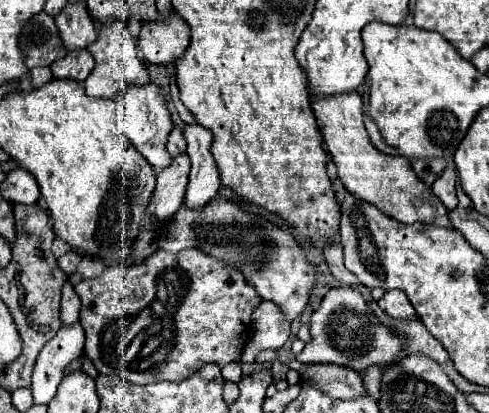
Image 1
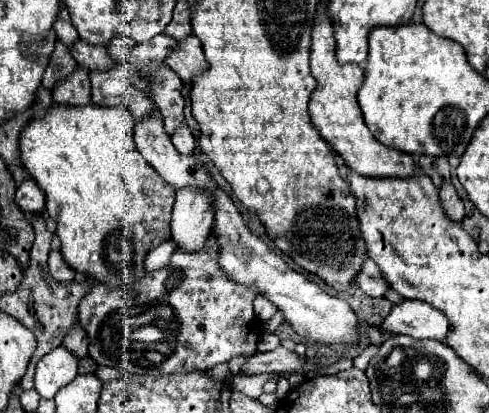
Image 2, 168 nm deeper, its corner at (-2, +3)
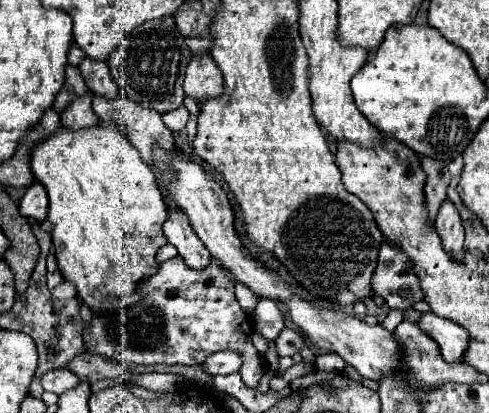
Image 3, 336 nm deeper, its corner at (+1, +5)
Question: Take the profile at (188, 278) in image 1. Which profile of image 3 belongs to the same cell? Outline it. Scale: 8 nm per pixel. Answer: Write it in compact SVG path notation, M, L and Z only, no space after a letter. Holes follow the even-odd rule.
M182 258L166 260L158 266L158 272L142 282L142 298L136 306L126 308L124 324L94 314L90 326L84 332L84 346L88 352L104 356L114 362L132 364L202 364L202 358L220 350L234 350L246 358L242 368L242 380L248 388L258 390L264 376L262 360L254 344L250 342L248 314L238 306L234 296L234 282L224 268L216 262L202 270L190 270Z

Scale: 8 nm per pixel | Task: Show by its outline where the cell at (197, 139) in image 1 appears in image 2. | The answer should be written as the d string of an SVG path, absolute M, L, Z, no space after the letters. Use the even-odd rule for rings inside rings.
M177 192L173 216L171 216L171 238L177 242L177 246L185 252L199 252L207 238L209 228L213 228L213 208L209 208L209 202L201 192Z

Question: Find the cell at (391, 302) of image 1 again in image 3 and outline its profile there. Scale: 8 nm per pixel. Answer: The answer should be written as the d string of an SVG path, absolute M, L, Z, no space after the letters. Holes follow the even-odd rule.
M422 312L416 324L422 328L422 332L430 334L438 342L446 362L462 360L470 340L464 328L460 328L456 322L450 322L448 318L436 316L434 312Z

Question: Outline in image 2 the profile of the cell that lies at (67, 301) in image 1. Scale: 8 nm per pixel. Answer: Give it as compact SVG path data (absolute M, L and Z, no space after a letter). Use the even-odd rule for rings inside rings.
M75 324L73 332L65 338L63 346L69 348L69 352L73 352L77 356L77 360L81 360L81 358L85 358L89 354L87 352L87 336L85 336L85 330L79 324Z

